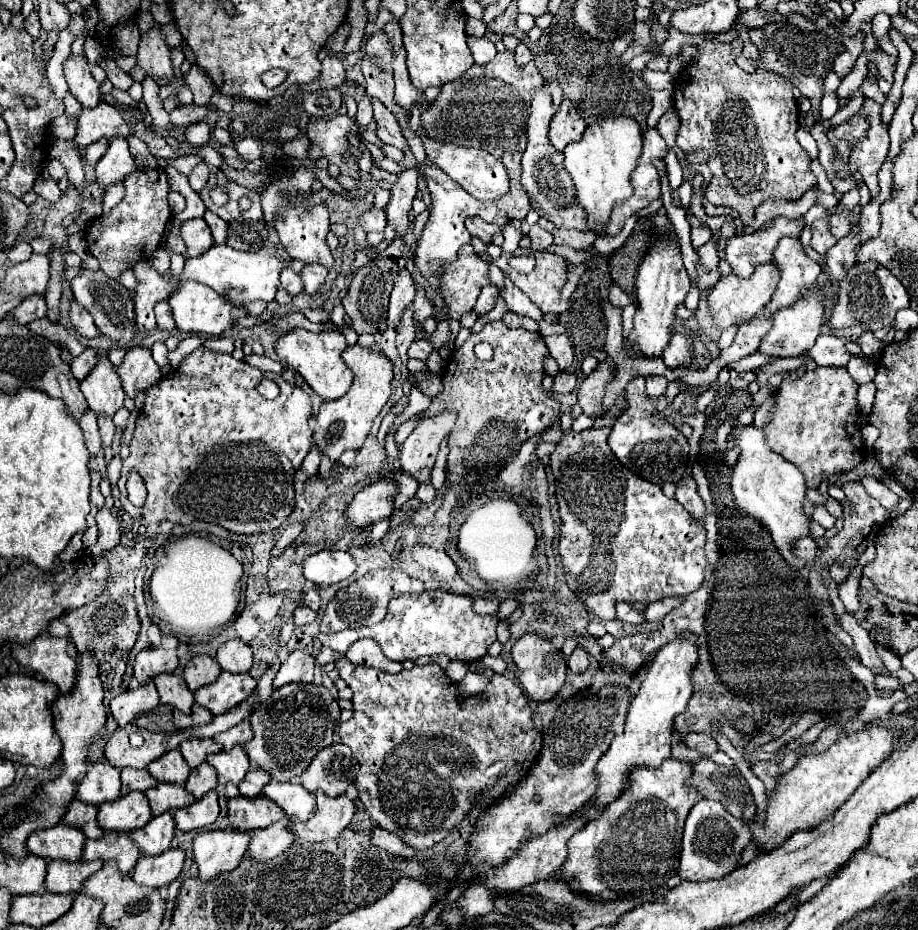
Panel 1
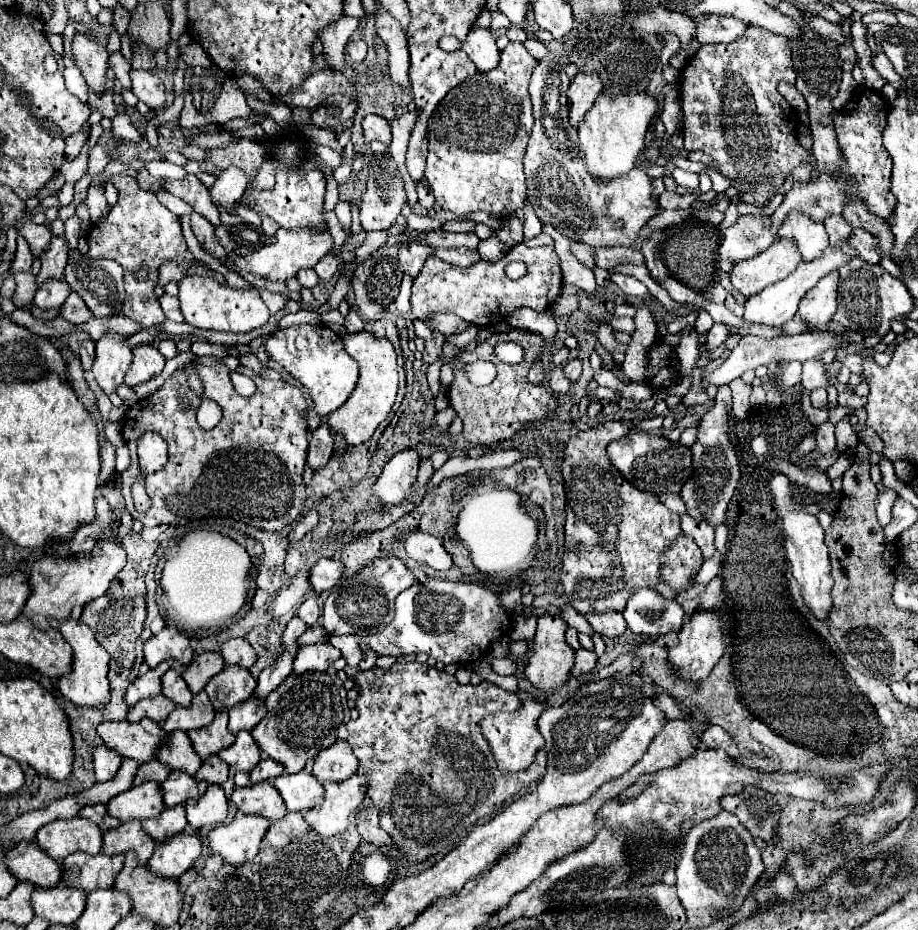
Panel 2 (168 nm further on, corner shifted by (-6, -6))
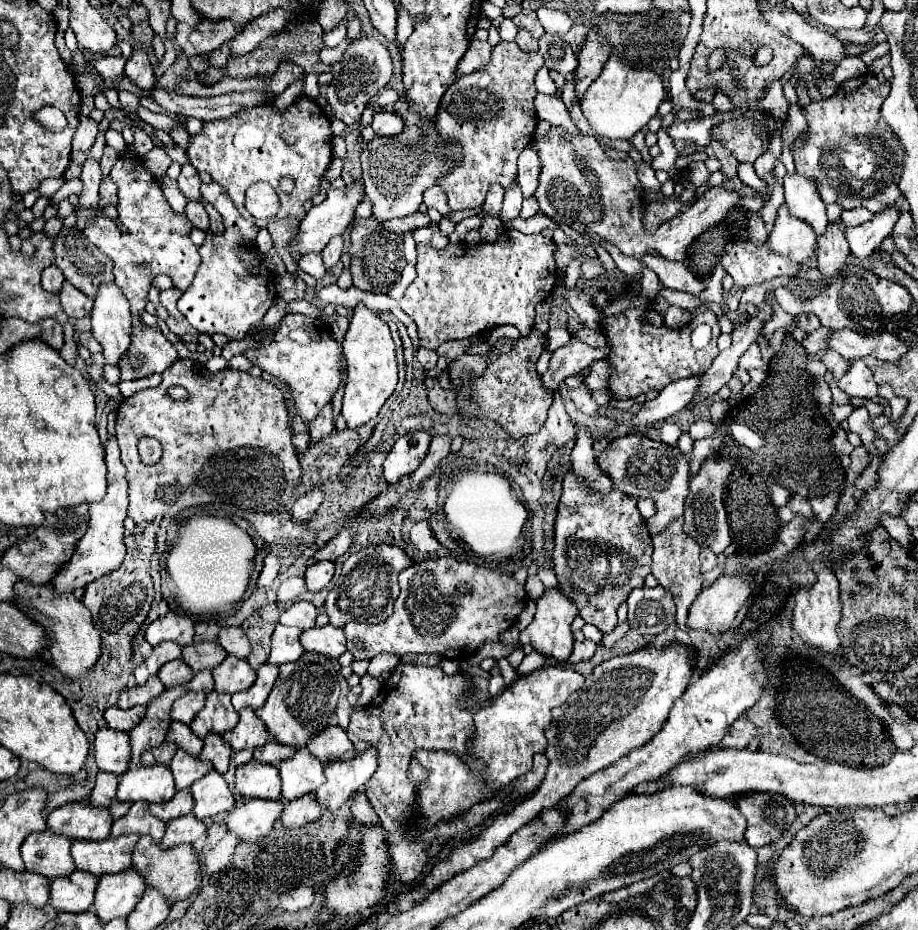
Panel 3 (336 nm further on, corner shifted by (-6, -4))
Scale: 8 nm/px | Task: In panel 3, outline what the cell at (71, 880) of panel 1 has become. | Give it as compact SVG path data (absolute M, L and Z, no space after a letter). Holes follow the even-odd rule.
M127 834L119 838L107 838L101 842L75 842L71 846L71 856L77 870L89 872L93 876L117 874L131 866L131 852L137 844L137 834Z

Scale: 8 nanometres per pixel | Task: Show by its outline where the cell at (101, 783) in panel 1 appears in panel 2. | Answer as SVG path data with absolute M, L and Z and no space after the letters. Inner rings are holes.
M101 744L93 750L93 766L95 766L97 782L111 780L117 774L119 766L121 766L121 754L115 752L113 748Z

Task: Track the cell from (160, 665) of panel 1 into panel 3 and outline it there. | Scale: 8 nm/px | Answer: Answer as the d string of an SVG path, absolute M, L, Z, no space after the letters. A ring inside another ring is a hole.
M169 612L165 618L151 622L145 630L145 640L155 648L161 642L177 642L181 646L193 644L193 620L185 614Z

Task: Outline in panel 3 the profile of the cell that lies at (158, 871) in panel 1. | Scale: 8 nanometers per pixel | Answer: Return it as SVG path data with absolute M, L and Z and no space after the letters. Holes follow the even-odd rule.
M187 814L183 818L175 818L171 820L171 824L167 824L165 836L161 840L161 848L175 848L179 844L193 844L195 840L199 840L201 836L205 836L207 826L197 820L193 814Z

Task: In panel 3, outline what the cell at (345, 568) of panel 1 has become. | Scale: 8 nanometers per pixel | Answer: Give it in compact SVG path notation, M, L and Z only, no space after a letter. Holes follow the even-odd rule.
M327 560L309 566L307 572L305 572L307 590L311 590L311 592L319 592L319 590L323 590L323 588L331 582L333 572L335 572L335 564L333 564L333 562L327 562Z

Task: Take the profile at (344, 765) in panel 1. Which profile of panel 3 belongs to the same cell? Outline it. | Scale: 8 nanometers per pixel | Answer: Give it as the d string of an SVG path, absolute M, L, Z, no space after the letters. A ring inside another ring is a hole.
M341 726L325 728L319 736L309 740L307 748L323 764L329 764L331 760L351 760L355 756L355 748Z

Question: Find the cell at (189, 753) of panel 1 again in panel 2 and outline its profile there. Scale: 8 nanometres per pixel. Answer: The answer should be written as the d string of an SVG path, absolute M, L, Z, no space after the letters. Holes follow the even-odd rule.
M219 710L209 726L189 730L187 734L193 740L193 748L201 758L217 754L221 748L227 748L231 746L231 742L235 742L235 736L227 728L227 710Z

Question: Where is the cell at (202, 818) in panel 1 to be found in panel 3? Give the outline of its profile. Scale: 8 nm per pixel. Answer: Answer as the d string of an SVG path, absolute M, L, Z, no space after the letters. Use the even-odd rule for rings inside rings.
M211 770L207 776L203 776L203 780L197 780L191 786L191 794L195 800L193 816L199 820L211 818L219 812L227 812L235 804L235 798L233 798L231 790L227 788L225 778L221 774L217 774L215 770Z

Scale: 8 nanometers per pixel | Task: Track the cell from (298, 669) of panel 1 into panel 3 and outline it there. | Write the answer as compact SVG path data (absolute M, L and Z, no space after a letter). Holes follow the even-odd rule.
M331 624L323 628L311 628L301 634L301 644L305 652L319 652L327 658L339 658L347 648L347 640L341 628L333 628Z

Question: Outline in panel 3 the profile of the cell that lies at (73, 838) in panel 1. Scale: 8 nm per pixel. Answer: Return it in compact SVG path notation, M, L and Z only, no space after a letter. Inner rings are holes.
M71 802L47 816L47 828L55 834L75 840L101 842L109 838L113 818L109 812L93 808L85 802Z

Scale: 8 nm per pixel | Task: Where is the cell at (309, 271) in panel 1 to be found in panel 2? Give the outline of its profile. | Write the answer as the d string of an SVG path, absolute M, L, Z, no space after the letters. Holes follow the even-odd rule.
M327 254L319 260L319 264L315 266L315 272L319 274L321 282L331 280L331 276L341 268L341 256L339 254Z

